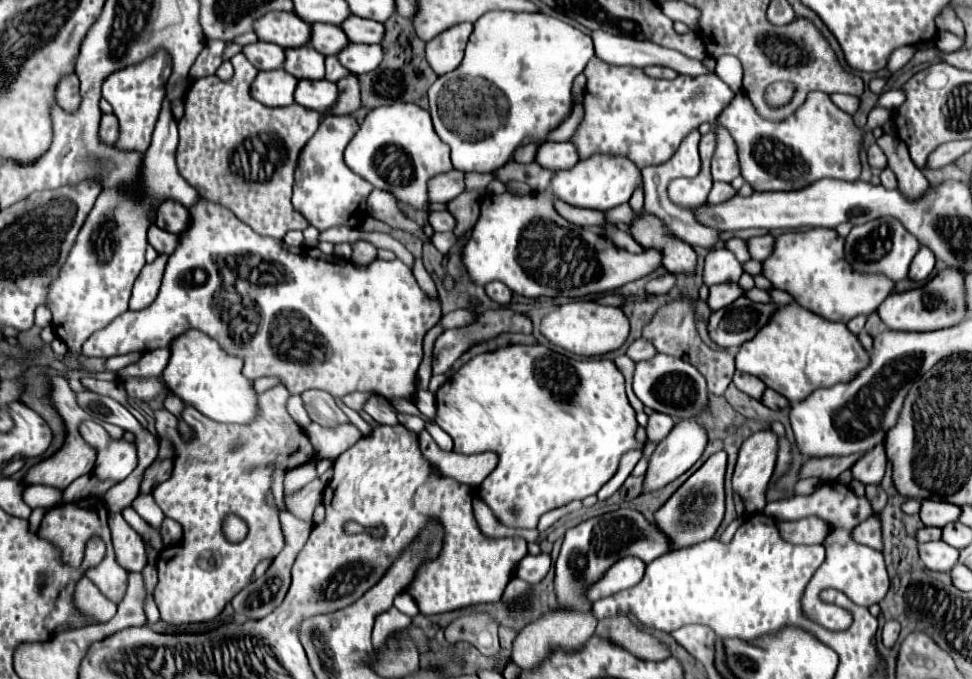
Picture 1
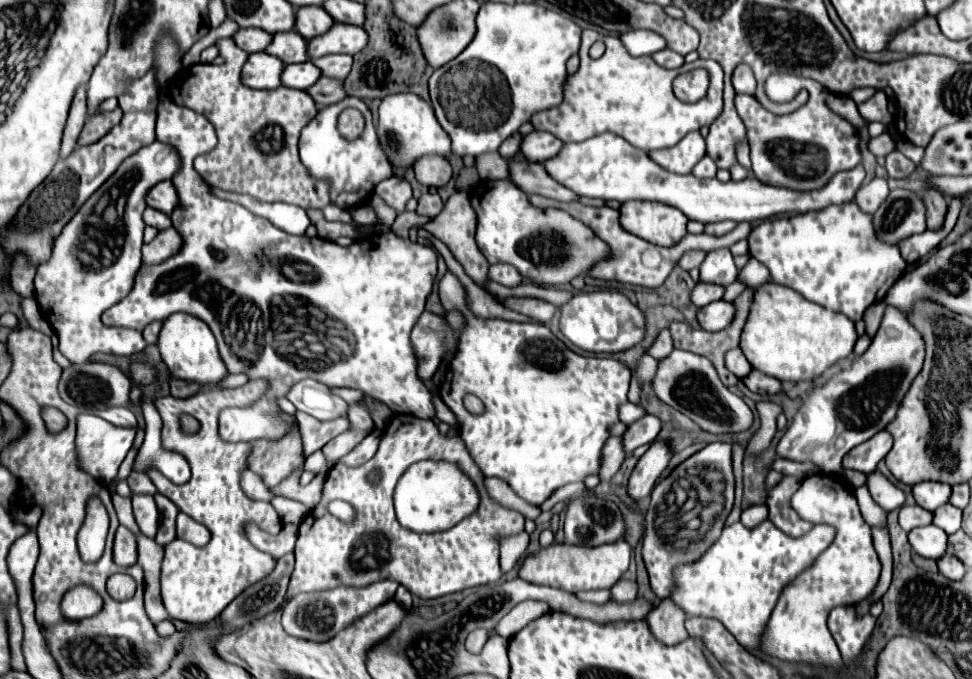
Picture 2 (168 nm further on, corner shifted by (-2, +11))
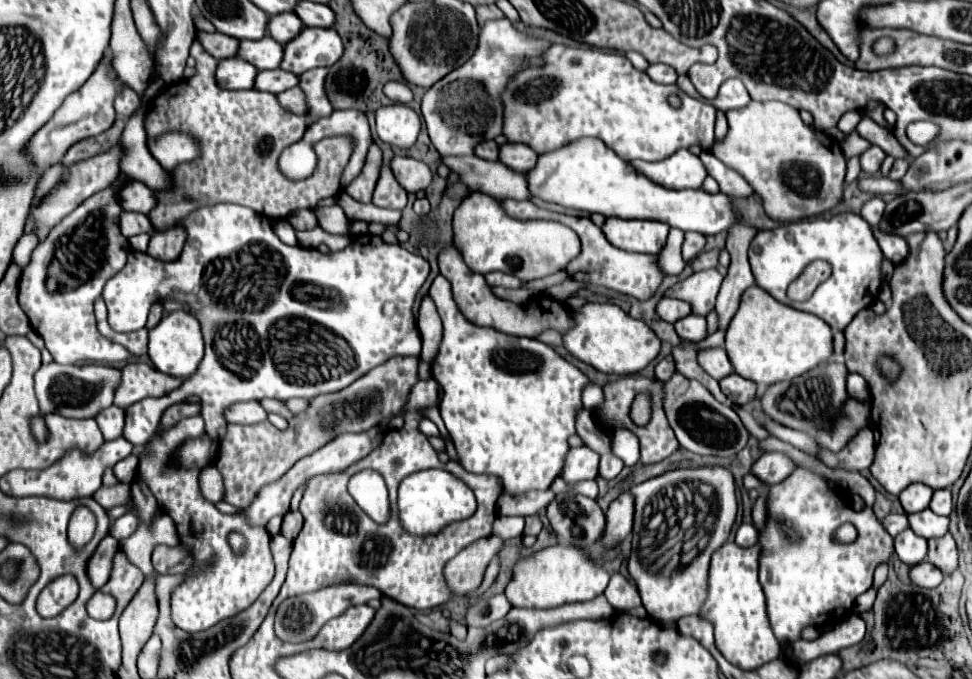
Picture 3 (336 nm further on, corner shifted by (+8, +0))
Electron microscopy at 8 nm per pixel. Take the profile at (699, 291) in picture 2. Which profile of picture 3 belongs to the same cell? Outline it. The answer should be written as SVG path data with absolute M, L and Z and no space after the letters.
M664 297L664 299L658 303L656 311L658 311L658 315L660 315L664 321L668 321L668 323L676 323L678 319L682 319L682 317L686 317L686 315L692 313L692 309L688 307L686 301L670 299L670 297Z

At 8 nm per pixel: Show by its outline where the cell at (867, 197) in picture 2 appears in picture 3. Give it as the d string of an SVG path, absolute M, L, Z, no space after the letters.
M872 197L872 199L868 199L864 205L862 205L862 209L860 209L860 217L862 219L866 219L872 227L876 227L876 223L880 221L880 217L882 217L882 213L884 213L884 199L882 197Z

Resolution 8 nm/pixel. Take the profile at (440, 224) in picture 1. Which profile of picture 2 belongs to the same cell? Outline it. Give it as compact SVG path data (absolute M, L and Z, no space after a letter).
M426 192L426 194L420 196L416 212L418 212L418 216L426 216L428 214L430 218L436 218L442 212L442 208L444 208L444 202L440 200L440 196Z

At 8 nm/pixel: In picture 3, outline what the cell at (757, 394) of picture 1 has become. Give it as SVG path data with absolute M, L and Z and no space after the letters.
M704 349L698 353L698 363L702 365L702 369L712 375L716 381L724 379L726 375L732 375L734 369L728 361L728 355L724 349Z

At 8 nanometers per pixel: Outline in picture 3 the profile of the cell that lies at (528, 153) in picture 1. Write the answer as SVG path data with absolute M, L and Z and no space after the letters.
M486 141L486 143L480 143L474 151L474 155L478 155L480 159L486 159L486 161L498 161L498 155L500 155L500 145L496 141Z

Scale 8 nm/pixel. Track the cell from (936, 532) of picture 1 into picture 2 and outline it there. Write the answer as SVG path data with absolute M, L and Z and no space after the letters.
M902 506L900 508L900 526L910 532L912 528L918 528L918 526L928 526L932 524L932 514L920 506Z

